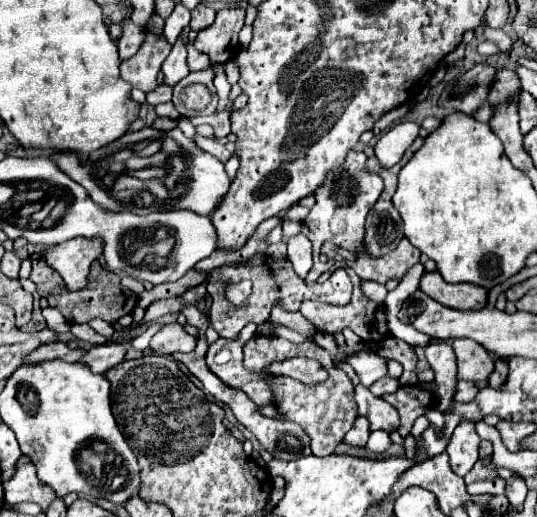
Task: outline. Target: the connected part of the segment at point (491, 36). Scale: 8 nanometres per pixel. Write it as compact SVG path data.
M483 22L483 28L485 28L485 38L491 40L491 42L495 42L495 44L501 48L501 52L509 52L509 50L513 48L513 40L511 40L503 30L493 32L491 28L487 28L485 22Z

